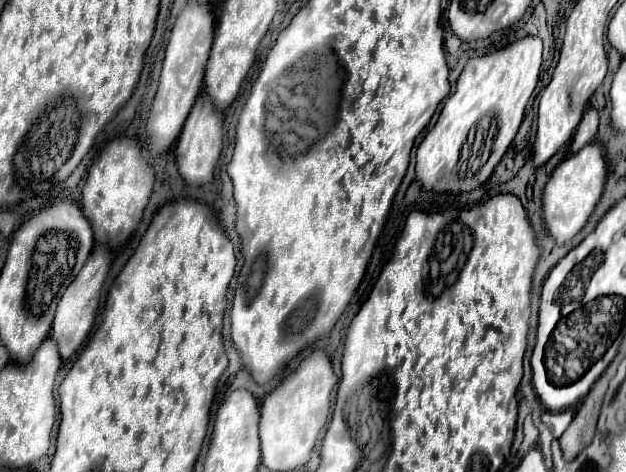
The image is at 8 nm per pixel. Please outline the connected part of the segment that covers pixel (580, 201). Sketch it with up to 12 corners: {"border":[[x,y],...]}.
{"border":[[597,142],[563,160],[543,188],[559,246],[595,210],[607,176]]}

